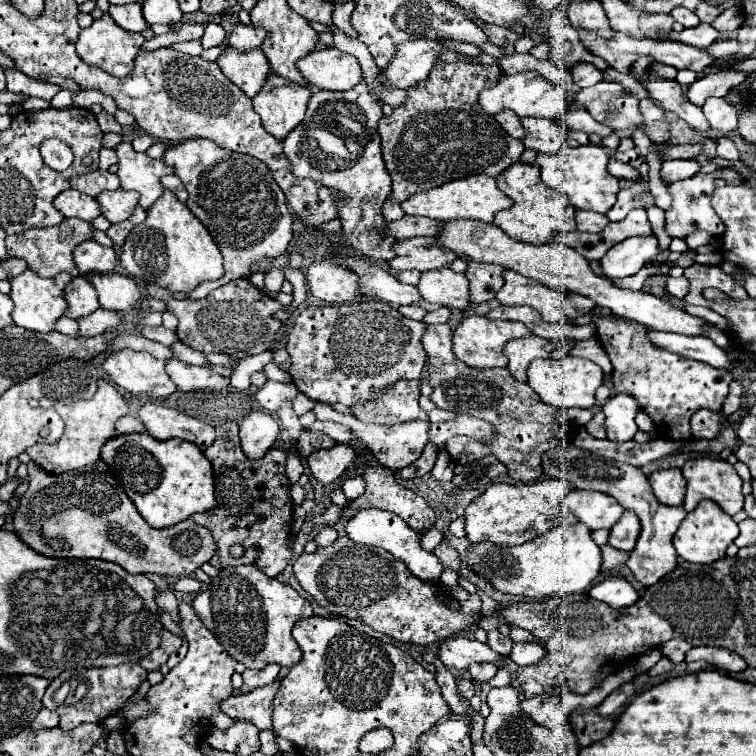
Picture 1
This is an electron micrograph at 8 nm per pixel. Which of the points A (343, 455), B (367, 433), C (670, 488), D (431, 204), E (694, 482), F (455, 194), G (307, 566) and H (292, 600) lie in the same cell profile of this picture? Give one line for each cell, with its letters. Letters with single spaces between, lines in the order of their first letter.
A
B
C
D F
E
G
H

